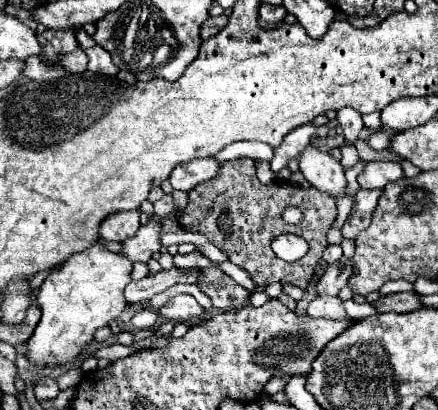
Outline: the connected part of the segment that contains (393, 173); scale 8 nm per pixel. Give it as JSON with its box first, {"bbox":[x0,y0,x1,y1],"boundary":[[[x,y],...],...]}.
{"bbox":[358,162,404,188],"boundary":[[[368,162],[358,176],[360,188],[384,188],[388,182],[396,182],[404,176],[402,166],[398,162]]]}

